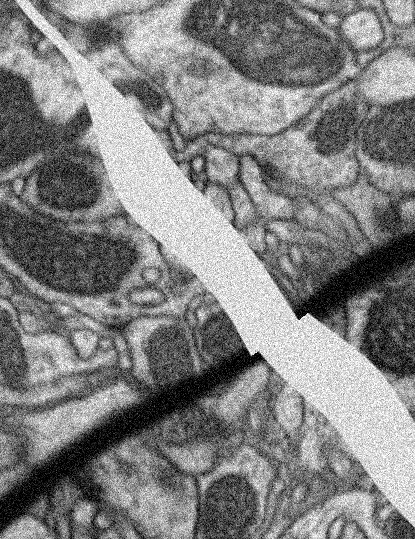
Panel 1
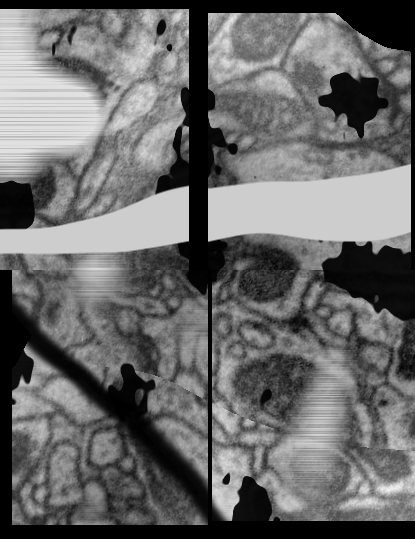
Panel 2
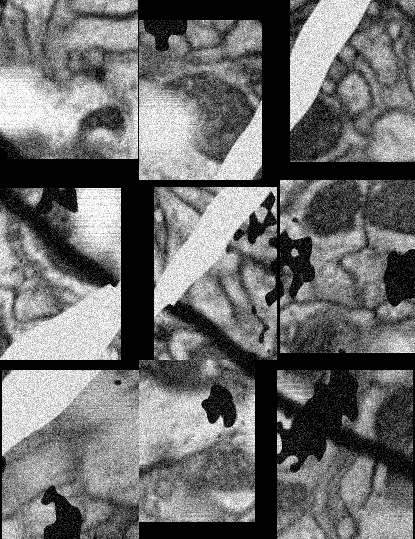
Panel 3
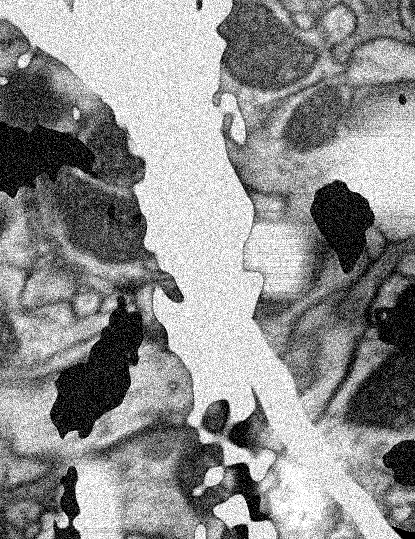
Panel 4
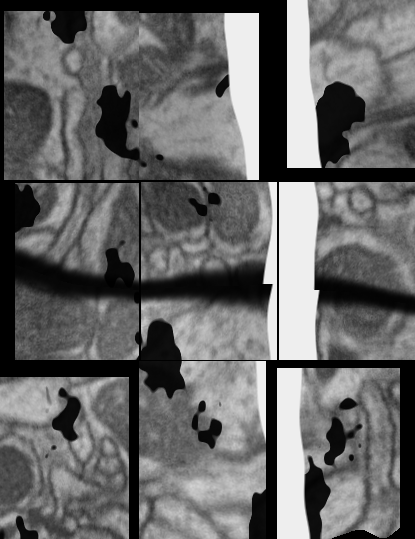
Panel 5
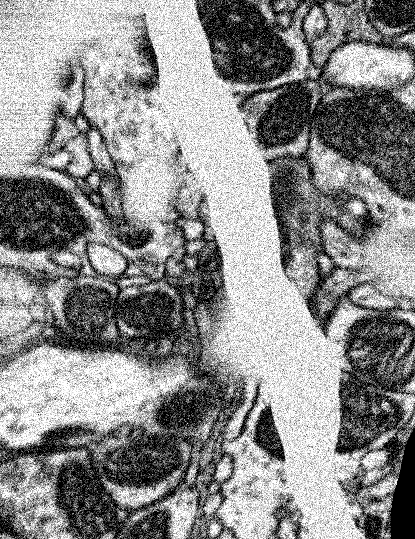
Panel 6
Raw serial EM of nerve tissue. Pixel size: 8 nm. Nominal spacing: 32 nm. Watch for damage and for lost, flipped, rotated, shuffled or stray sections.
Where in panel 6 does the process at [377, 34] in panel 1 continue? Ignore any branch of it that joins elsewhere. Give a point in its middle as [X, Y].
[315, 24]

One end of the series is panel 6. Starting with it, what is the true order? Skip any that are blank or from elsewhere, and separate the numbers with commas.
6, 5, 4, 3, 2, 1

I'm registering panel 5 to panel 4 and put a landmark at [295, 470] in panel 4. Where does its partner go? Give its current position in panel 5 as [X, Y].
[51, 70]

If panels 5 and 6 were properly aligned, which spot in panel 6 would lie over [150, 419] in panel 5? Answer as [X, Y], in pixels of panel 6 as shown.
[236, 34]

